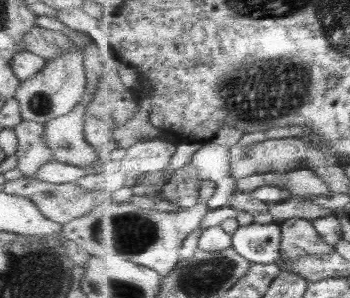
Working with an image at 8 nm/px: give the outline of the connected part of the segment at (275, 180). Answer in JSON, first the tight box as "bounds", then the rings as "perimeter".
{"bounds":[238,162,332,195],"perimeter":[[[306,162],[299,163],[297,167],[290,167],[284,173],[260,173],[241,178],[238,189],[240,192],[252,193],[262,186],[285,187],[294,195],[332,194],[330,186],[325,184],[318,173]]]}

